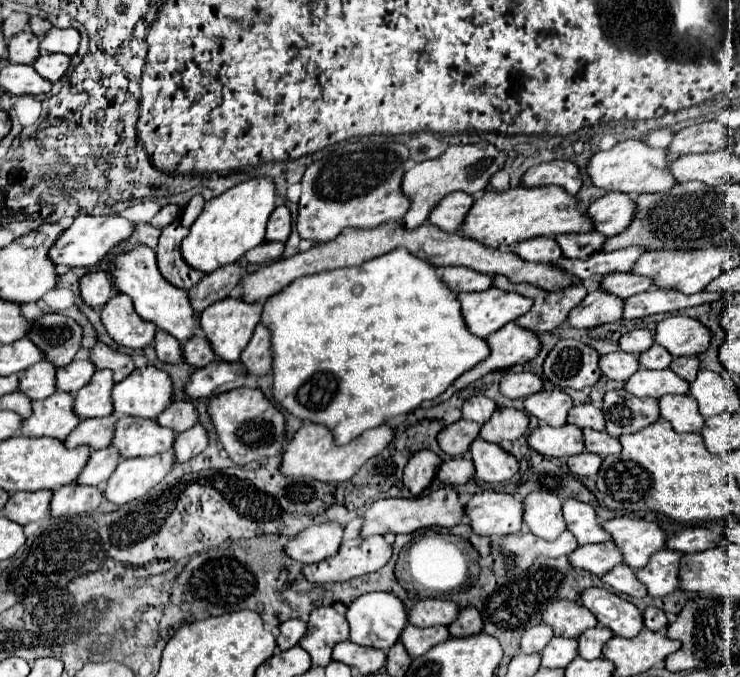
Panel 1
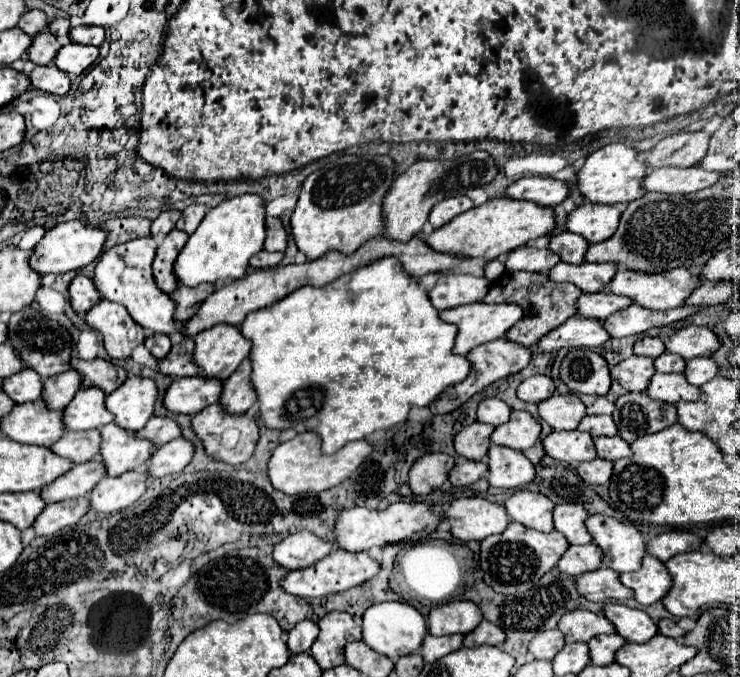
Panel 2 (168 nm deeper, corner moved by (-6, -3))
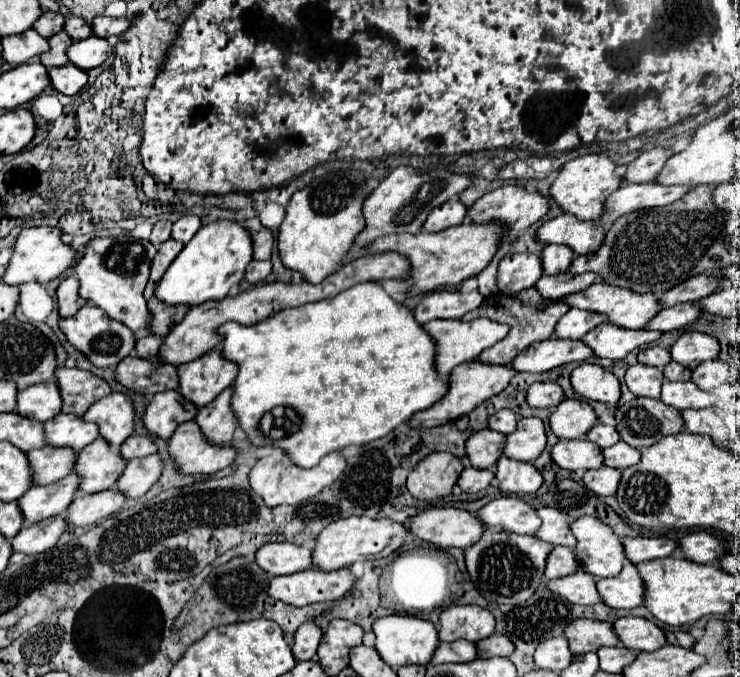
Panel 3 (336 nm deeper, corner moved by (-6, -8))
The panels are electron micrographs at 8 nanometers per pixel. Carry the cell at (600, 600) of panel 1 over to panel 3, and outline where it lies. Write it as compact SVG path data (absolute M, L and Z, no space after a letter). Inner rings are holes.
M619 617L613 629L621 643L633 651L655 651L665 645L665 633L643 617Z

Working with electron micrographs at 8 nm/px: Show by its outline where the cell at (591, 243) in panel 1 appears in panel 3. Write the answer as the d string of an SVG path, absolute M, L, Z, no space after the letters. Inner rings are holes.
M545 245L543 247L541 261L543 261L543 271L547 275L565 273L573 259L575 259L575 253L567 245Z

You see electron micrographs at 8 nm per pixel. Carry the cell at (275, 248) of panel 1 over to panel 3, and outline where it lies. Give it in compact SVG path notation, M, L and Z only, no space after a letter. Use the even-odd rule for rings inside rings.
M251 261L249 269L245 273L245 279L249 283L261 283L261 281L265 281L269 277L271 267L273 267L271 261Z

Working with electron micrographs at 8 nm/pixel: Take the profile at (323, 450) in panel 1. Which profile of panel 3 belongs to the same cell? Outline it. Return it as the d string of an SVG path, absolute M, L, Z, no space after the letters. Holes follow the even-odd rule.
M273 449L271 455L261 457L255 463L255 467L253 467L251 475L249 475L249 481L251 481L253 491L263 497L267 507L277 507L277 505L283 505L283 503L295 505L295 503L303 503L303 501L319 495L325 487L333 485L341 477L345 467L347 467L347 459L337 451L333 451L325 459L321 459L321 463L317 467L303 469L303 467L295 465L291 461L291 457L283 449Z

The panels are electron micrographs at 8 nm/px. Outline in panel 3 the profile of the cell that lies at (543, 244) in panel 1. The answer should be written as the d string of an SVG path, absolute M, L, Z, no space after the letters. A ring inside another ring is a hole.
M513 253L501 259L497 285L503 293L517 293L521 289L533 287L541 277L543 277L543 267L537 255Z

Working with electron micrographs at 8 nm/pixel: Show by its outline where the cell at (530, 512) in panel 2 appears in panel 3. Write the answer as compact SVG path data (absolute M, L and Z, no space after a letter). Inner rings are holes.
M497 497L491 503L487 503L481 511L477 511L477 517L487 525L501 525L503 529L509 529L513 533L537 533L541 527L541 519L527 501L519 497Z

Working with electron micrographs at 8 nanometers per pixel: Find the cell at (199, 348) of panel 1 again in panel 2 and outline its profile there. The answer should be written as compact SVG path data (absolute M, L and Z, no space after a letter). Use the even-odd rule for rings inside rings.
M183 338L179 344L175 344L169 354L159 360L159 372L169 378L185 378L199 374L199 368L193 364L193 338Z

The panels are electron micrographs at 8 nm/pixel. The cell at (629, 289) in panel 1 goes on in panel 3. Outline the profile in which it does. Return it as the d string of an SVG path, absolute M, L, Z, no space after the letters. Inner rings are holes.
M573 307L557 323L555 335L561 339L581 339L587 331L591 331L595 325L601 325L605 321L607 321L607 317L603 313L581 311L581 309Z

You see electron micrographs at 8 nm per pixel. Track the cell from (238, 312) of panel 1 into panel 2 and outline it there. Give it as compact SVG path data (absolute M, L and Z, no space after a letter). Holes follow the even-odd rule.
M229 324L213 326L195 336L193 362L201 368L203 378L229 378L249 356L251 344Z

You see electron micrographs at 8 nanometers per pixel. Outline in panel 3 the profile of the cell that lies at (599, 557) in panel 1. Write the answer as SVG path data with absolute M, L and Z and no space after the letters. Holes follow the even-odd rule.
M553 547L553 553L549 555L547 569L545 569L545 579L559 579L569 573L575 573L579 569L579 561L573 549L569 547Z

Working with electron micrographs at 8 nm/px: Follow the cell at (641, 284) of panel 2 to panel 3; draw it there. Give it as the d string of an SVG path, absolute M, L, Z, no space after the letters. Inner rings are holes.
M599 281L599 283L591 285L589 289L581 291L581 293L567 295L563 301L569 303L571 307L577 307L577 309L605 313L611 323L621 325L625 329L643 329L663 309L663 303L657 301L657 297L653 293L635 293L635 291L629 291L629 289L623 289L623 287L611 285L607 281Z

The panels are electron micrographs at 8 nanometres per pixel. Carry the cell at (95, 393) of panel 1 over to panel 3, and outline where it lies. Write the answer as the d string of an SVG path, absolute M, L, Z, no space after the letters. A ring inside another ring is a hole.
M59 413L53 421L45 423L45 437L53 447L69 445L79 451L99 437L99 427L73 413Z

